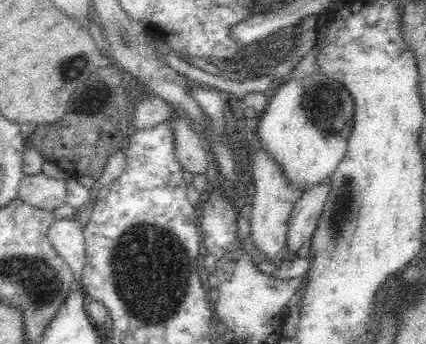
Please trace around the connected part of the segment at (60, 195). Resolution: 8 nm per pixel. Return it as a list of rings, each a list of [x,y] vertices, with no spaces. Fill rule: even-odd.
[[[42,172],[25,175],[17,197],[30,206],[53,211],[66,204],[66,184],[64,180],[45,176]]]

